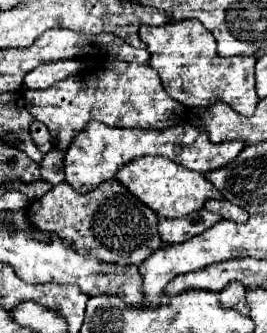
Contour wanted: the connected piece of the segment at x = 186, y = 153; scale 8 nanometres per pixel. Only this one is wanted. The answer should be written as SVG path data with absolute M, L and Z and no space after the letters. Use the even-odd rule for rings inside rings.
M92 121L80 135L76 135L72 147L66 151L64 173L66 181L78 193L88 193L96 189L102 181L114 179L120 167L142 155L160 155L176 163L182 163L186 169L198 173L210 173L232 163L240 151L242 151L240 143L220 143L220 145L208 143L208 139L204 139L204 133L196 131L196 127L192 127L190 123L156 131L156 129L116 129L102 125L100 121Z

